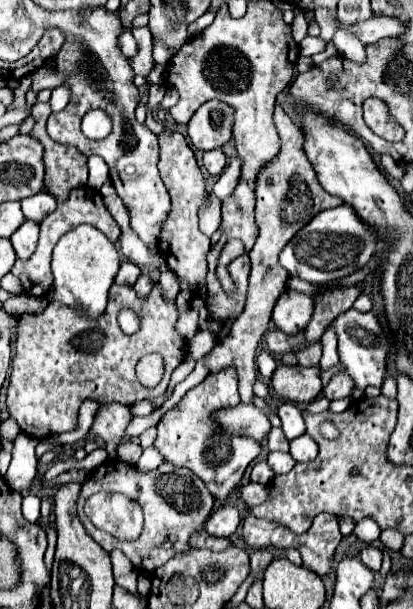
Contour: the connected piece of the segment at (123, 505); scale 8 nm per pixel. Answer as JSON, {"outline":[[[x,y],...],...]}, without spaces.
{"outline":[[[98,492],[84,506],[90,522],[122,540],[136,540],[142,532],[142,508],[124,494]]]}

